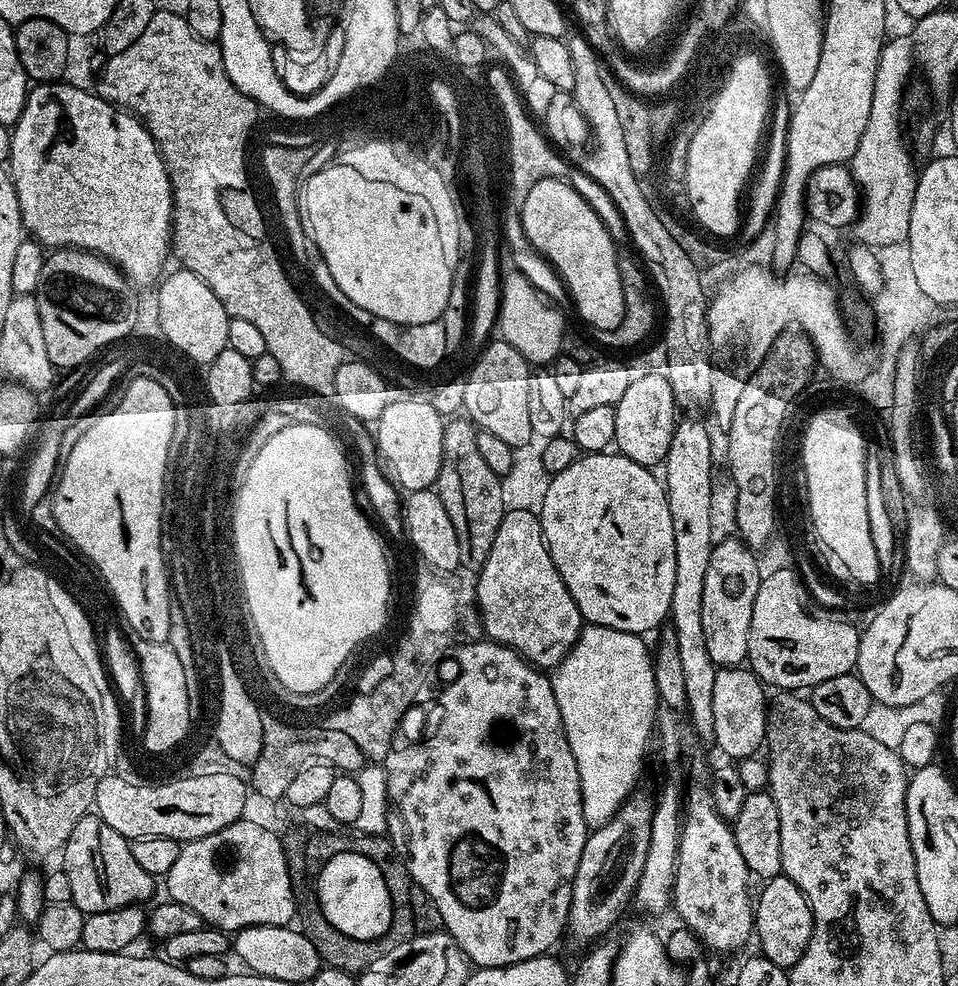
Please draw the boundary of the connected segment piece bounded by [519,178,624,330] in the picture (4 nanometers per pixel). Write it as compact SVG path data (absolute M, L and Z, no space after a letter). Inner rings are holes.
M564 178L539 180L526 194L524 203L519 205L521 210L521 224L525 233L540 255L559 273L567 288L567 295L571 303L576 303L580 316L588 324L593 324L596 330L614 330L624 317L624 299L622 298L622 278L618 274L618 251L612 236L606 226L590 210L588 203L576 193L571 183Z

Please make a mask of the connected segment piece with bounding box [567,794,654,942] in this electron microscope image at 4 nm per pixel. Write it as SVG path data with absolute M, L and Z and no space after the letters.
M632 794L610 822L589 831L586 846L582 846L582 858L578 858L568 914L567 931L578 939L596 942L607 937L604 935L615 926L624 907L633 903L636 883L646 862L646 849L650 846L653 807L651 795Z

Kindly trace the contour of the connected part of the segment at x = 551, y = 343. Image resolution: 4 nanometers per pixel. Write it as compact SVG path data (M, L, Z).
M509 267L503 273L500 281L500 311L498 313L498 332L499 335L510 346L514 346L514 350L518 350L518 354L522 354L529 365L532 366L548 366L557 356L561 355L564 347L564 337L566 329L564 329L564 320L560 317L561 310L559 307L553 306L544 296L537 292L535 286L524 277L519 270Z

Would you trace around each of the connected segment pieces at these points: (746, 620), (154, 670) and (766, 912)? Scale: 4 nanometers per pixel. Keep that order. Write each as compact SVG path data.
M739 538L713 543L710 566L706 566L706 583L702 585L702 634L706 634L706 650L717 666L740 666L748 659L748 643L752 637L750 614L754 614L754 597L758 595L761 578L757 553Z
M138 635L131 637L130 647L140 667L140 677L144 683L144 697L148 711L146 726L142 733L143 751L148 754L171 753L171 744L183 736L187 723L187 692L184 691L184 674L181 672L179 661L176 660L178 655L171 644L150 642Z
M786 875L775 876L773 880L767 881L763 887L760 896L758 892L754 900L754 936L757 941L760 939L759 951L767 960L774 962L782 969L790 970L798 962L798 958L802 958L802 954L810 942L812 911L802 894L802 890L798 890L798 886L794 886L794 882Z

